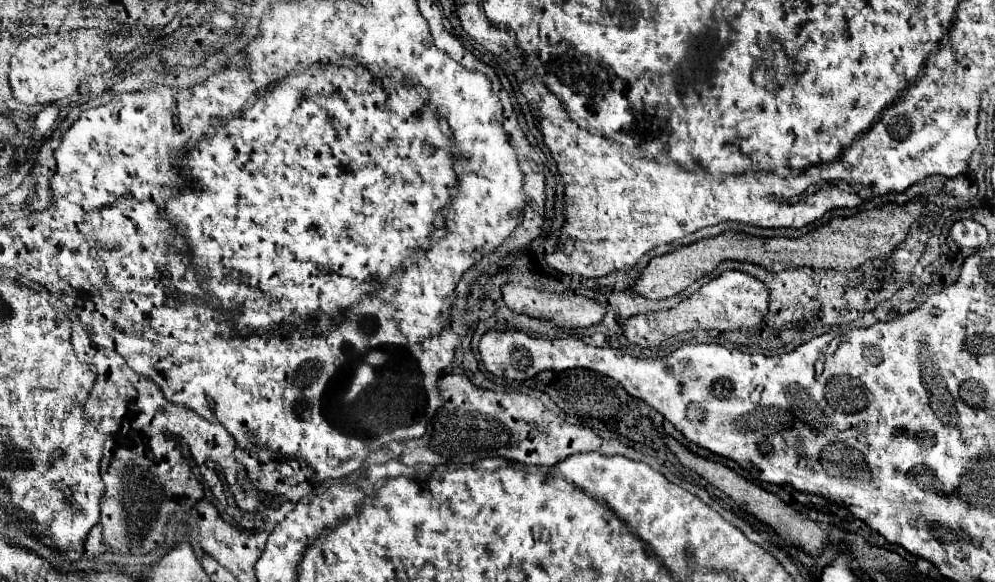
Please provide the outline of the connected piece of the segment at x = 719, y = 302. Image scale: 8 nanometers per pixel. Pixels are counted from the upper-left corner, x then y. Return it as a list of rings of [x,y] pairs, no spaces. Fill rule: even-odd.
[[[725,271],[717,279],[703,285],[695,295],[683,299],[681,305],[673,309],[629,317],[623,325],[623,335],[639,347],[659,347],[665,339],[693,329],[715,329],[715,331],[741,329],[741,327],[751,329],[759,325],[767,313],[767,295],[769,295],[767,287],[755,277],[741,271]]]

